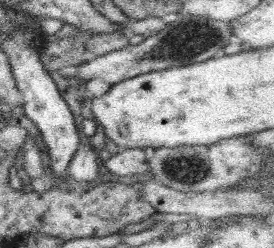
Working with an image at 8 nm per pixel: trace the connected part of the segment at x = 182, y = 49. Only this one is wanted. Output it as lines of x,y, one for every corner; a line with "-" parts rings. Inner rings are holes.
179,16
168,19
166,27
153,36
146,37
140,44
128,45
122,50
114,50
102,56
95,55
78,65
78,73
73,76
82,82
102,80
106,84
122,82
147,72
186,66
221,54
224,46
232,41
232,30
226,21
210,20
206,16

